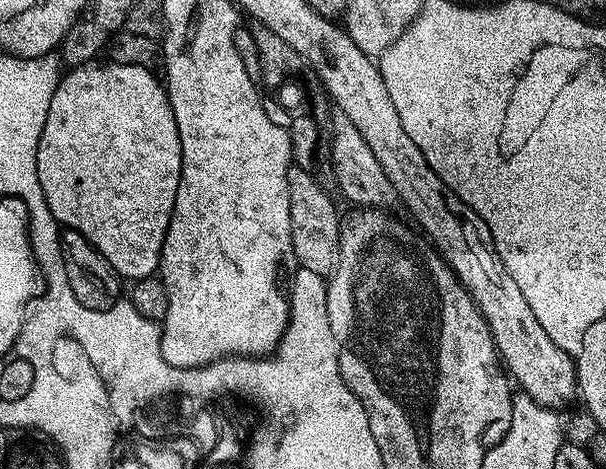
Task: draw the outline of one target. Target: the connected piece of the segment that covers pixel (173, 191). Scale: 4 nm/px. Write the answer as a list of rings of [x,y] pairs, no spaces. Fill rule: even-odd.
[[[100,63],[77,64],[69,67],[61,75],[60,85],[54,90],[54,98],[50,98],[46,126],[42,126],[42,138],[38,142],[38,154],[36,155],[38,182],[42,186],[46,206],[50,206],[50,214],[54,214],[56,223],[64,228],[73,228],[75,232],[83,234],[104,255],[106,262],[116,271],[117,276],[125,281],[135,282],[147,276],[157,275],[166,230],[170,226],[170,218],[174,214],[174,198],[178,194],[178,182],[182,170],[182,142],[178,138],[178,126],[174,122],[174,110],[168,101],[165,85],[161,81],[160,84],[156,81],[157,73],[155,71],[142,66]]]

